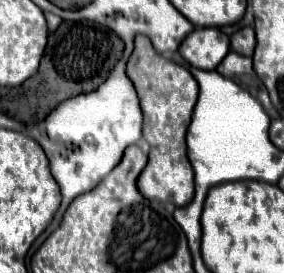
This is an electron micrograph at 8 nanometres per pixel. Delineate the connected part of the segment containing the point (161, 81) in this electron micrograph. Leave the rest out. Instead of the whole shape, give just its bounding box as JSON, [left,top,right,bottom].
[129,36,199,206]

